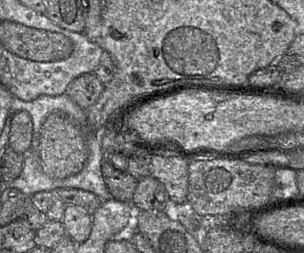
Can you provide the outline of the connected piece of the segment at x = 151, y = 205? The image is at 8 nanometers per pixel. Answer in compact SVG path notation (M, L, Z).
M149 175L138 179L130 203L135 211L165 211L170 207L170 198L165 186Z

